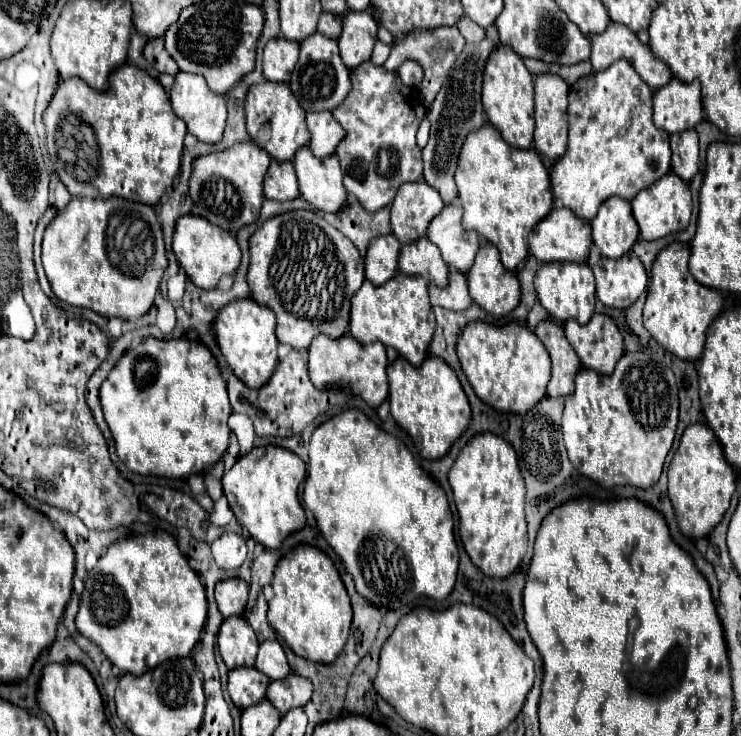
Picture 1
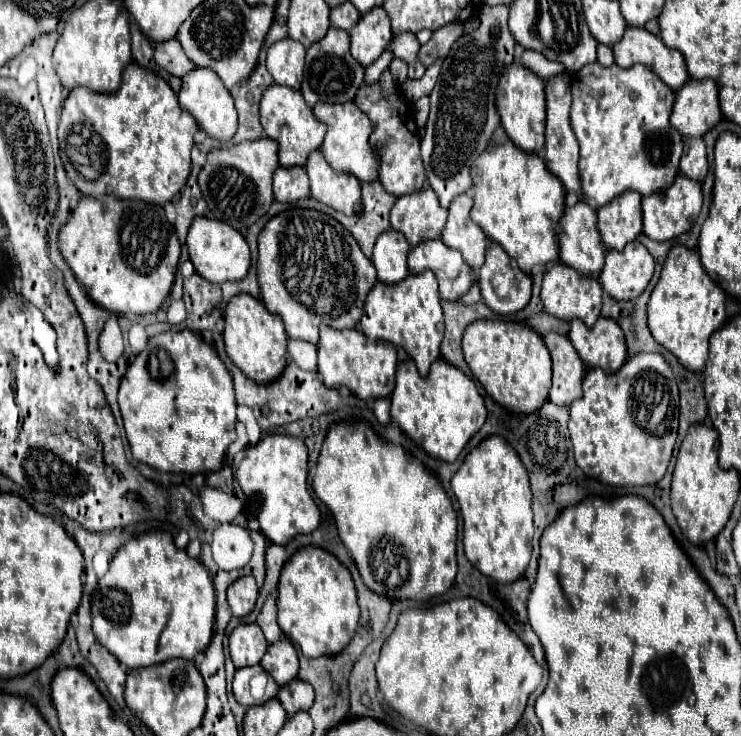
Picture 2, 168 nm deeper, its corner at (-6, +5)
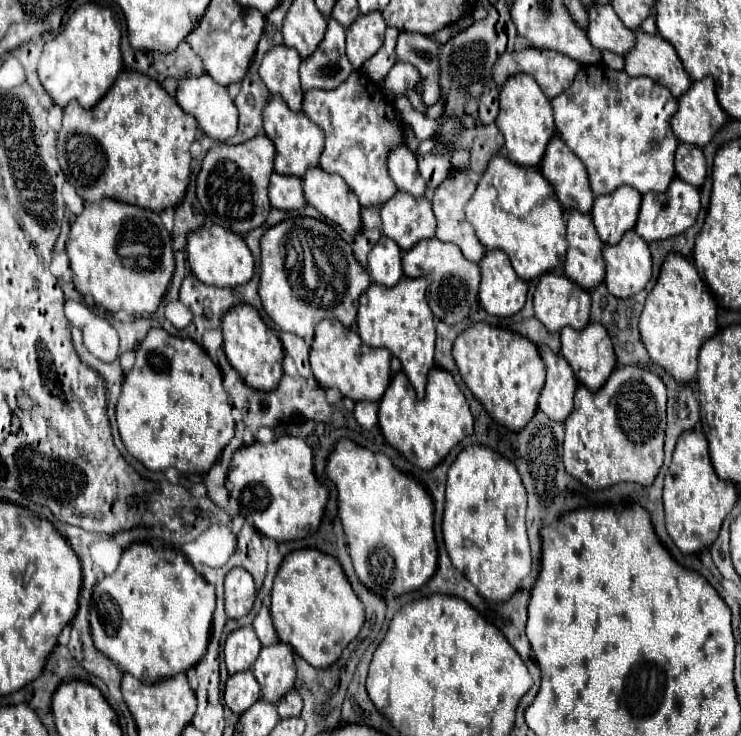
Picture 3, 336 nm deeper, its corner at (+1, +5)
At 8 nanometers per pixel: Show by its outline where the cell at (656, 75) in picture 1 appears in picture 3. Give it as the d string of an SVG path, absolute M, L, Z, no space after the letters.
M637 31L635 47L625 55L625 71L631 77L649 77L661 83L673 97L683 95L691 85L673 45L661 35L647 35L643 31Z

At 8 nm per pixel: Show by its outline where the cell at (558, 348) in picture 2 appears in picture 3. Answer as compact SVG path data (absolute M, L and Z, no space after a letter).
M541 347L541 359L547 369L547 381L539 397L539 409L549 419L563 423L573 411L573 395L577 389L575 375L561 355L555 355L549 347Z

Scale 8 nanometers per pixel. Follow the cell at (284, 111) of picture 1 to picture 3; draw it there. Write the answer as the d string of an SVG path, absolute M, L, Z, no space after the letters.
M273 95L263 109L263 129L265 129L265 135L275 143L275 149L277 149L275 171L279 175L293 175L303 179L309 167L319 165L319 155L323 147L323 131L313 121L309 121L303 113L291 111L287 103L277 95Z

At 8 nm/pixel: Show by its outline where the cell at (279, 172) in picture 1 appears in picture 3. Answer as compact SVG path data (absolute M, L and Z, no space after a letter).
M273 173L269 183L269 199L273 209L283 209L283 211L301 209L305 205L303 181L297 177Z

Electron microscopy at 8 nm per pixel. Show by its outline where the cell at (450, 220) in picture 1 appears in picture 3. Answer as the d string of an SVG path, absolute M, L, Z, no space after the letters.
M453 169L453 173L455 173L455 175L449 175L449 179L445 179L445 183L441 183L441 187L437 187L437 191L433 193L433 199L431 199L433 213L435 213L435 217L437 217L437 231L435 231L435 237L441 239L441 241L455 243L455 245L461 249L461 253L465 255L465 259L479 263L481 257L485 255L485 247L479 243L479 239L477 239L473 227L467 223L465 213L463 213L463 207L465 207L467 201L473 197L475 183L469 179L467 171Z

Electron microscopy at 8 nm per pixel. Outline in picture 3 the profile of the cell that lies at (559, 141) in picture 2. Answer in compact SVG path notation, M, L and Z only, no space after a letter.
M555 135L547 145L539 169L565 209L577 209L583 213L591 211L595 195L589 187L585 165L577 155L573 155L573 151L569 151L569 147L565 147L559 135Z

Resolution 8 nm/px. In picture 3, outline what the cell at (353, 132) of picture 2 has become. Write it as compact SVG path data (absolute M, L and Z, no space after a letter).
M361 69L333 91L305 91L303 113L323 129L325 147L319 167L327 173L341 175L349 189L357 195L361 207L381 205L397 193L387 173L387 153L403 143L401 125L393 117L395 103L385 97L379 83L373 83Z

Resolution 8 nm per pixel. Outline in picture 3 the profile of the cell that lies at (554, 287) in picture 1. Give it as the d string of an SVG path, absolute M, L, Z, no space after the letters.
M545 273L537 289L533 293L533 309L535 317L545 325L549 333L561 331L563 327L573 327L573 329L583 329L589 323L589 309L591 309L591 299L589 293L581 287L577 287L573 281L569 281L565 275L555 275L555 273Z

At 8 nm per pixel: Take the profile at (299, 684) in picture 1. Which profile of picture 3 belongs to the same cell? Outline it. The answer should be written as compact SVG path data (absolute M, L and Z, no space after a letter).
M295 689L289 691L289 695L285 695L285 699L281 699L279 705L277 705L279 719L301 715L301 709L303 709L303 699L301 699L301 695Z

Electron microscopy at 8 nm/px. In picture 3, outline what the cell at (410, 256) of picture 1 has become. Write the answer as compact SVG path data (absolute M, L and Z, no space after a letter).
M427 239L417 243L413 249L403 253L403 271L407 277L427 277L431 279L427 303L433 315L443 323L461 323L469 317L473 305L477 305L477 287L481 281L481 269L477 263L469 263L457 245L443 243L439 239Z

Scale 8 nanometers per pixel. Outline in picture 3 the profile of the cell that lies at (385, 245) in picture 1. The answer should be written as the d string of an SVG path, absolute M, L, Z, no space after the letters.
M381 235L381 239L373 245L369 251L369 273L375 283L385 287L393 287L403 277L401 249L393 239Z

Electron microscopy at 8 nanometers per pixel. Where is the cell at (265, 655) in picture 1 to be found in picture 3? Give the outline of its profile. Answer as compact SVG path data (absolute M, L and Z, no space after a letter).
M273 643L263 647L253 665L253 675L261 687L261 699L277 705L295 687L297 679L291 645Z

